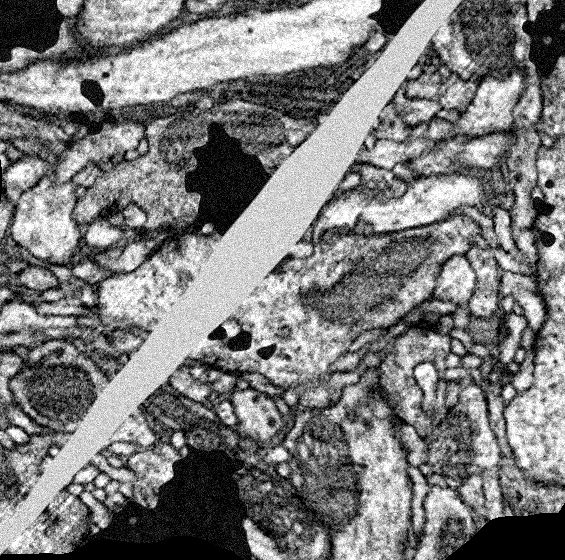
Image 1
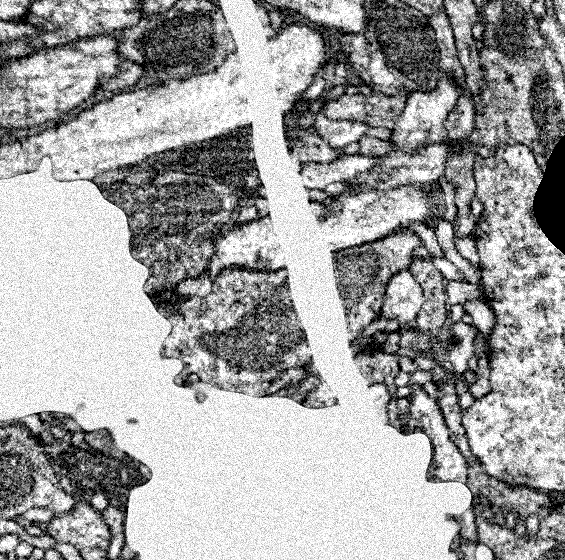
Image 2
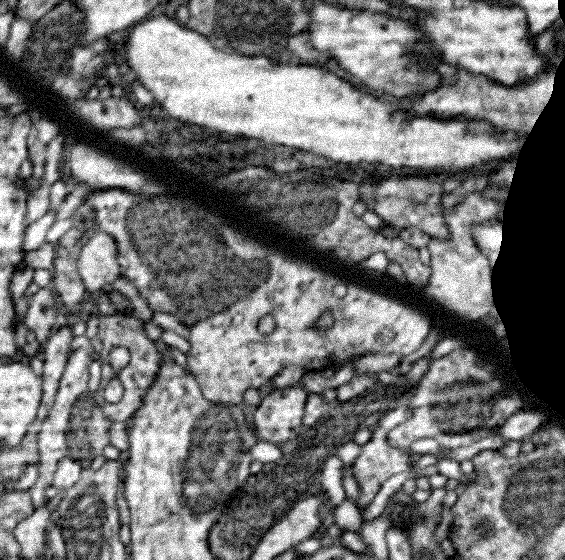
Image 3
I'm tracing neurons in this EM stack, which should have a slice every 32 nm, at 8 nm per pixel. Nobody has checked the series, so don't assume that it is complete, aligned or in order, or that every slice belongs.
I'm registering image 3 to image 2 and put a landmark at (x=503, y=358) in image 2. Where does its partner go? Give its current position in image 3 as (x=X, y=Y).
(x=0, y=330)

